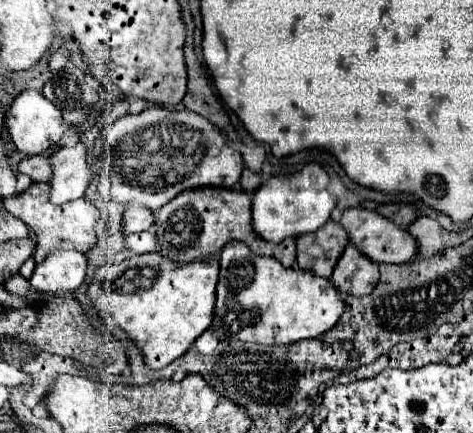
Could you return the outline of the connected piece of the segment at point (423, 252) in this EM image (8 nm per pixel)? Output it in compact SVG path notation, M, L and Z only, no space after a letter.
M419 217L417 221L413 221L407 227L409 235L417 241L417 257L427 259L431 255L435 255L437 251L451 247L455 243L455 235L441 229L437 221L433 221L431 217Z

